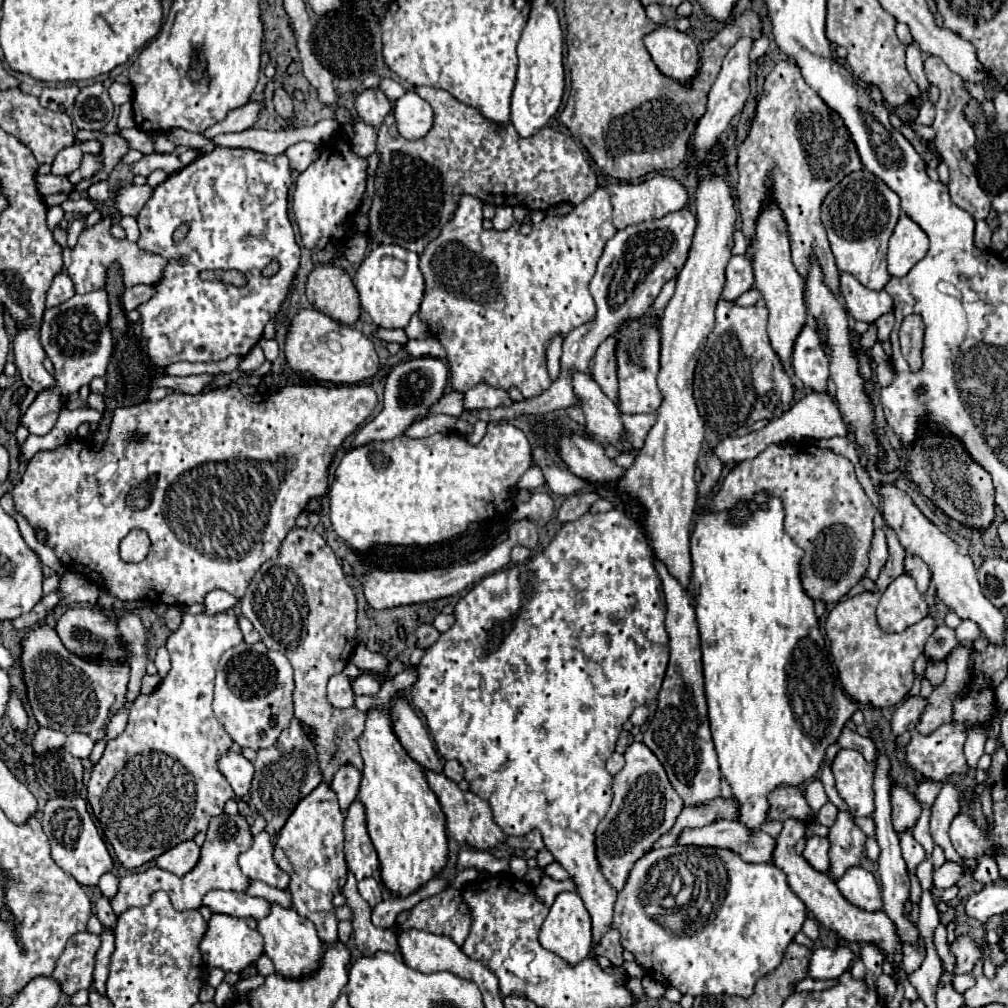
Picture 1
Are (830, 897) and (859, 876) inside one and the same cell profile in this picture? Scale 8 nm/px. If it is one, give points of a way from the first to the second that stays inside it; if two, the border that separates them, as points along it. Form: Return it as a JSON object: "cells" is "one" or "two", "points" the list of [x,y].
{"cells":"two","points":[[836,881],[838,890],[850,904],[854,904],[854,906],[858,906],[858,908],[868,912],[877,912],[883,909]]}

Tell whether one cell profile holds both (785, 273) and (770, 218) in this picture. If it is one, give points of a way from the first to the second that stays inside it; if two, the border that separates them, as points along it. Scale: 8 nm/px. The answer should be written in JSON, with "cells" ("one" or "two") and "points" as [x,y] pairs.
{"cells":"one","points":[[765,246]]}

